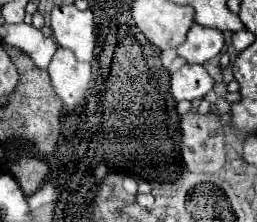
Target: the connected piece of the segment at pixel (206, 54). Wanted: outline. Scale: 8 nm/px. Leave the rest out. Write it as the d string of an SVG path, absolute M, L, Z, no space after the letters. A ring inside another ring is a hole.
M194 24L188 30L184 44L178 48L178 54L190 64L204 64L220 54L224 48L224 34L216 28Z

